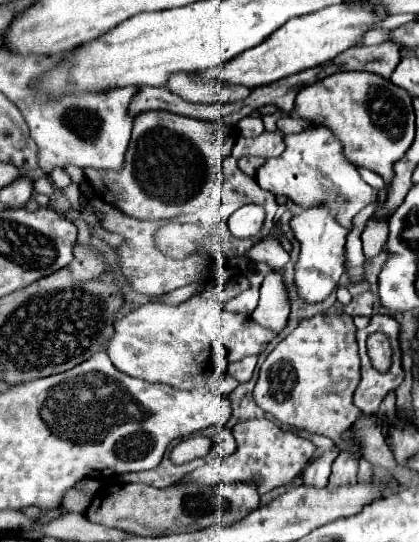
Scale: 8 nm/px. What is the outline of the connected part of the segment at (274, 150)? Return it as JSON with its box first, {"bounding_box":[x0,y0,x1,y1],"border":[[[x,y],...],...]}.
{"bounding_box":[232,131,284,159],"border":[[[264,131],[262,135],[258,135],[258,137],[250,137],[250,139],[246,139],[246,137],[240,137],[238,141],[236,141],[236,145],[234,145],[234,151],[232,151],[232,155],[234,155],[234,159],[240,159],[240,157],[244,157],[244,155],[258,155],[258,157],[278,157],[278,155],[282,155],[284,153],[284,137],[280,135],[280,133],[268,133],[268,131]]]}

